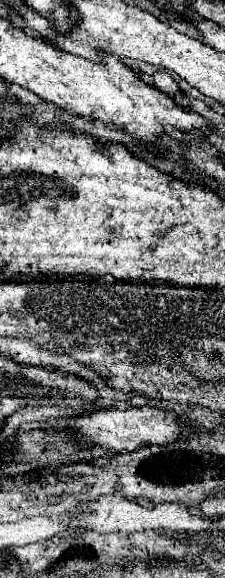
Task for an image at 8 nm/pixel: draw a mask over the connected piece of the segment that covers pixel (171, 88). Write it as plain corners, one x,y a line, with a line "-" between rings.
155,72
153,74
153,86
161,92
165,92
167,96
175,96
179,92
177,82
167,74
167,72

